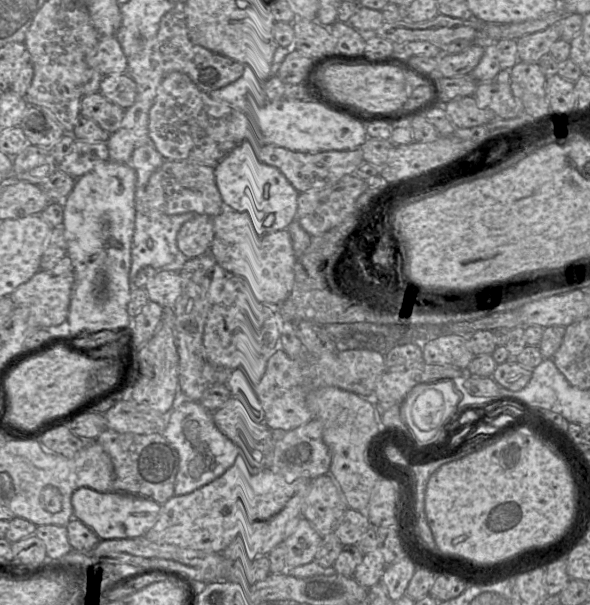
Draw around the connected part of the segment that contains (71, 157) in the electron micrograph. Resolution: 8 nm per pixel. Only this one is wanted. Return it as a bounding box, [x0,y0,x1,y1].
[57,139,109,179]

